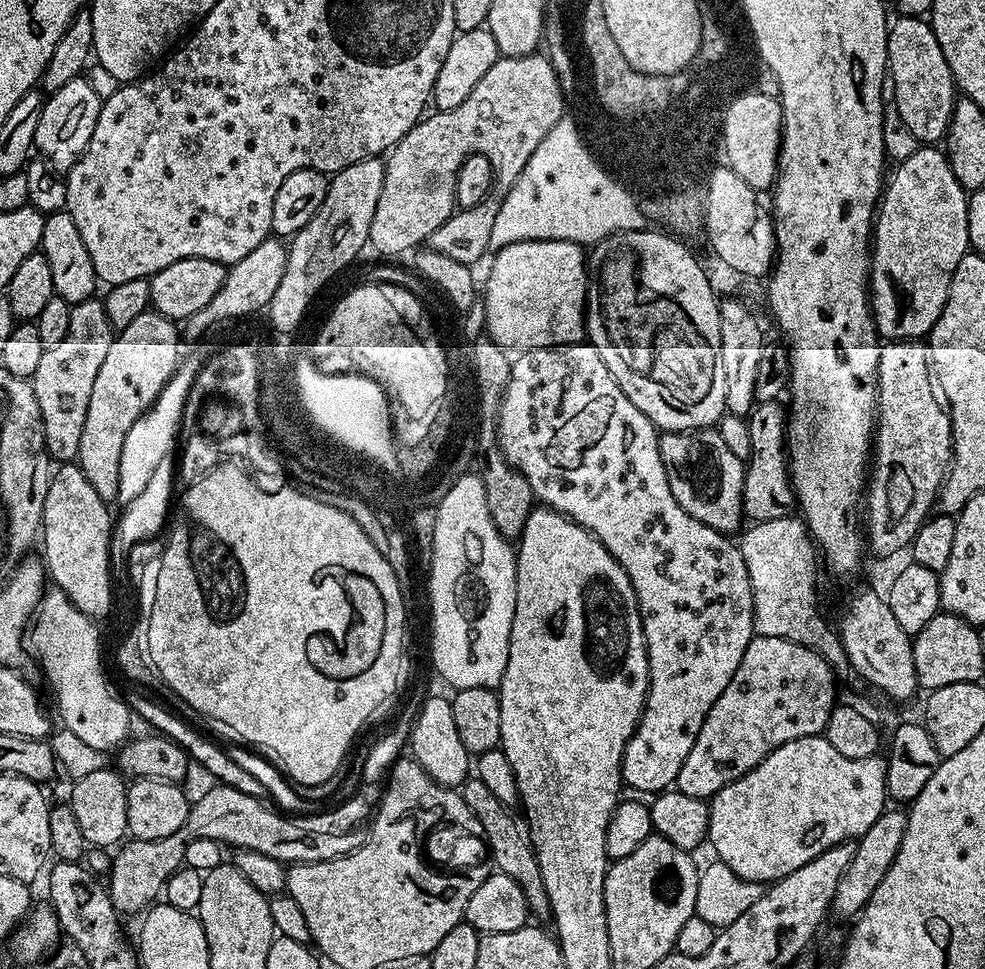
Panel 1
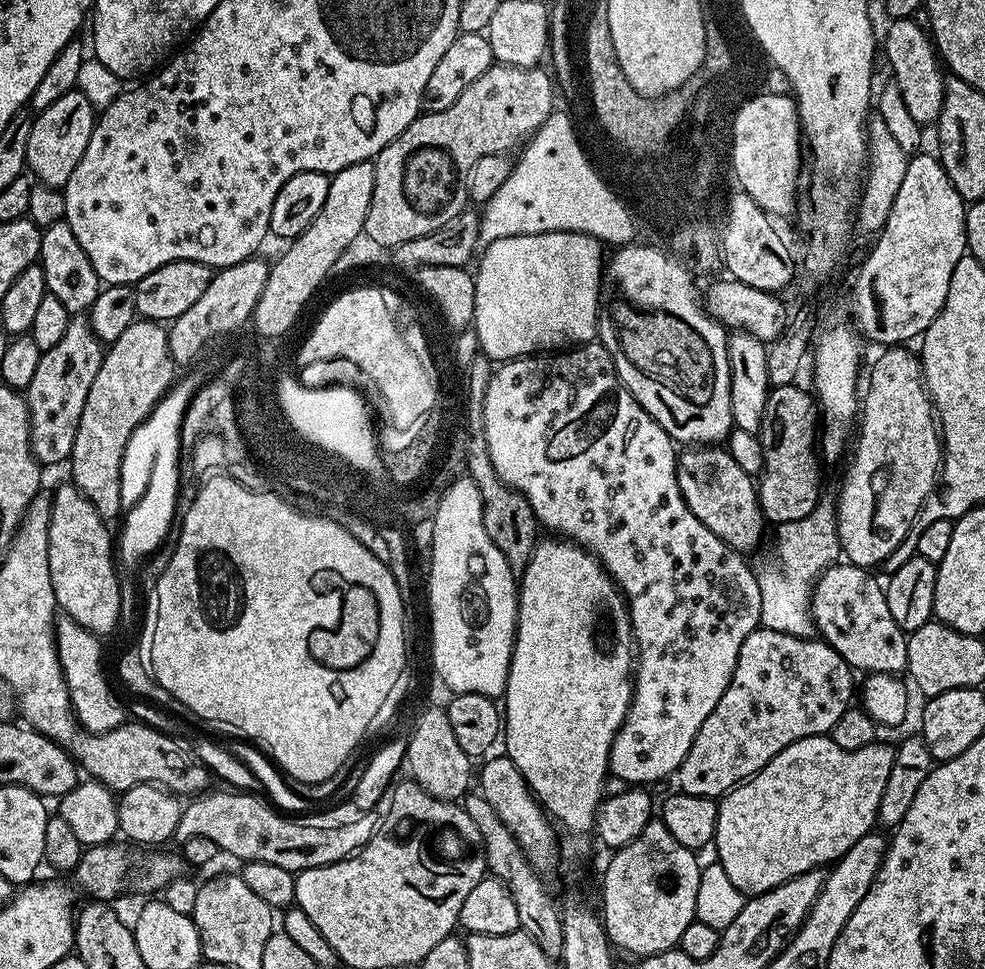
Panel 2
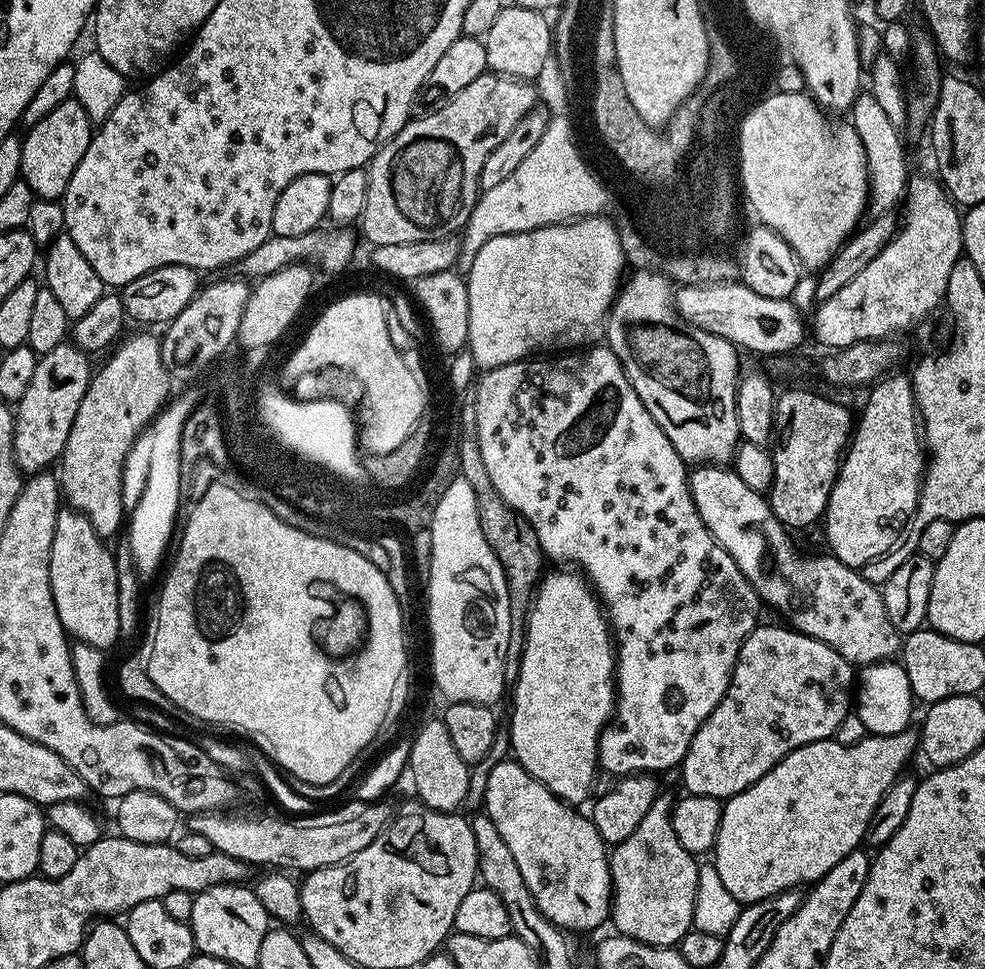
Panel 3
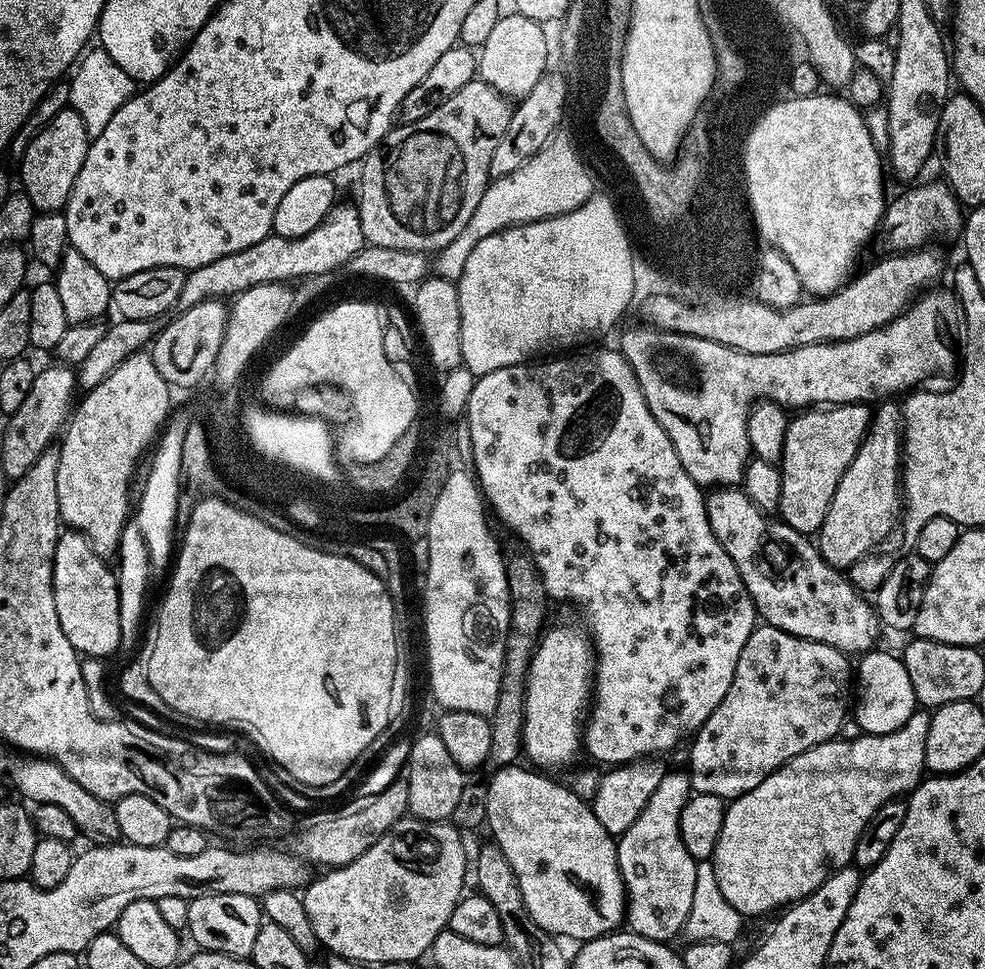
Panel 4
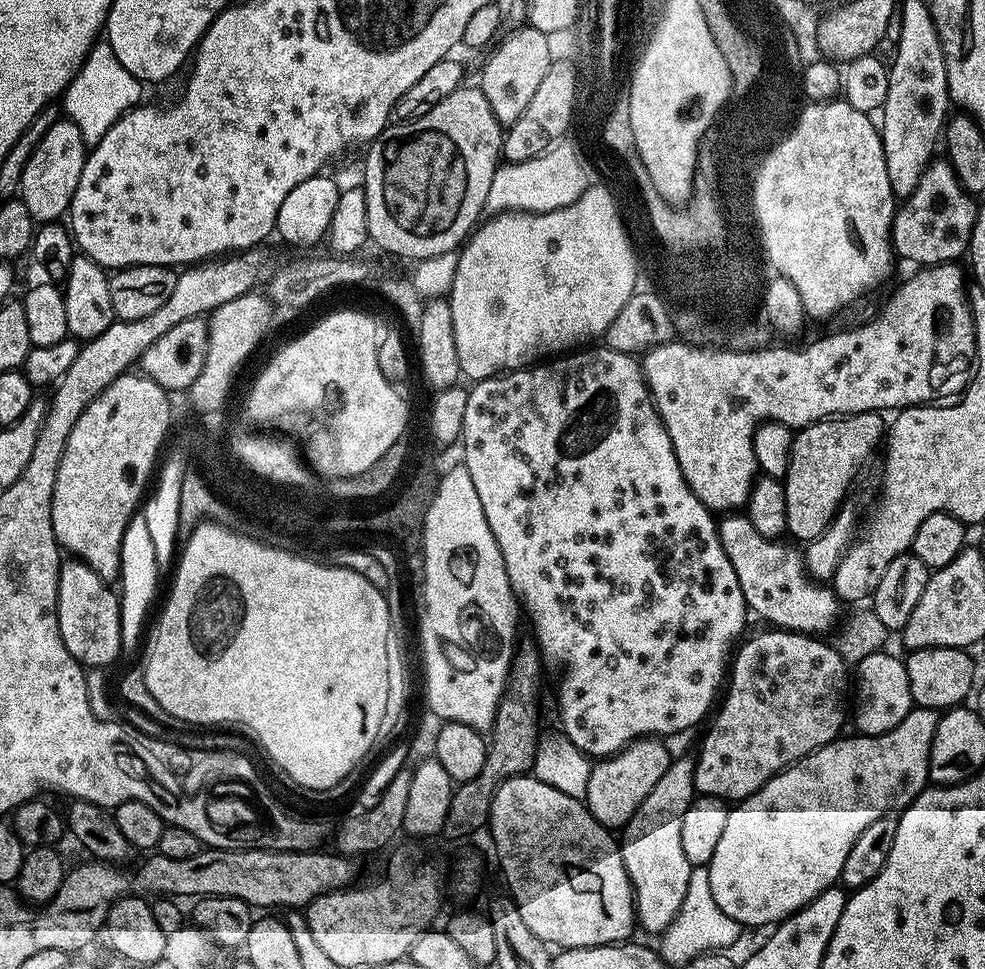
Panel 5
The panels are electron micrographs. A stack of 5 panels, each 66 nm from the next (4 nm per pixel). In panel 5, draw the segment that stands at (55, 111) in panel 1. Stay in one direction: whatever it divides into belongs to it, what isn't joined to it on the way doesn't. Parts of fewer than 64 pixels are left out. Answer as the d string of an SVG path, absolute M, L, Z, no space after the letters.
M61 118L50 126L50 130L46 130L42 142L38 142L34 154L30 154L20 179L18 196L24 201L33 221L41 225L51 224L67 213L74 190L78 190L78 178L82 178L85 155L84 139L82 134L78 134L78 126L74 126L74 122Z

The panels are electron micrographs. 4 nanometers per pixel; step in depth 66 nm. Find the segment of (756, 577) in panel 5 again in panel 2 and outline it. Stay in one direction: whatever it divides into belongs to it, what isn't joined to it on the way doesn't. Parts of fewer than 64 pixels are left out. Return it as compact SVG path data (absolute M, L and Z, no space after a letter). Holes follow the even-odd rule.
M688 446L679 453L676 462L676 477L678 478L678 490L682 490L682 498L687 502L688 508L698 518L698 522L702 522L702 526L709 528L718 538L722 538L722 542L727 544L733 552L748 554L751 548L759 549L760 539L764 536L764 528L766 529L766 521L760 510L760 502L758 497L758 488L754 483L753 477L746 474L746 470L742 470L742 466L738 466L738 462L734 462L732 455L728 453L727 447L724 446ZM837 562L830 565L816 580L811 613L815 617L819 639L829 644L852 669L857 668L865 674L881 672L895 676L908 667L908 637L890 614L884 593L885 585L881 581L879 584L872 575L869 569L859 568L857 564Z

